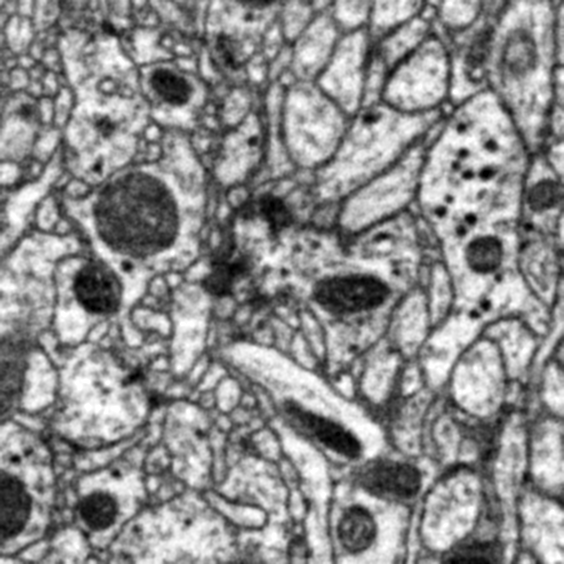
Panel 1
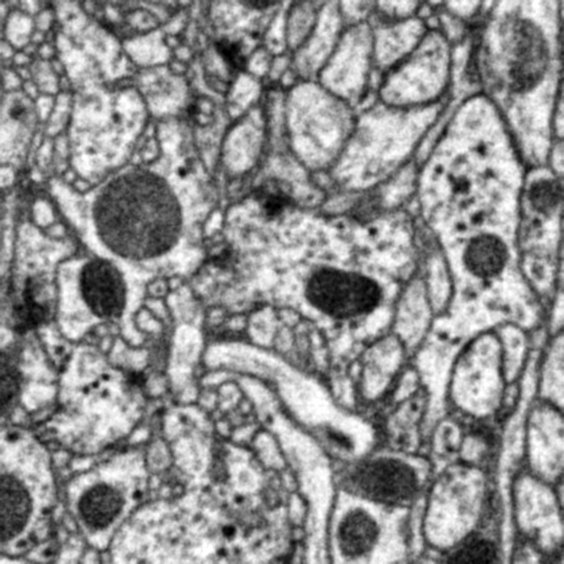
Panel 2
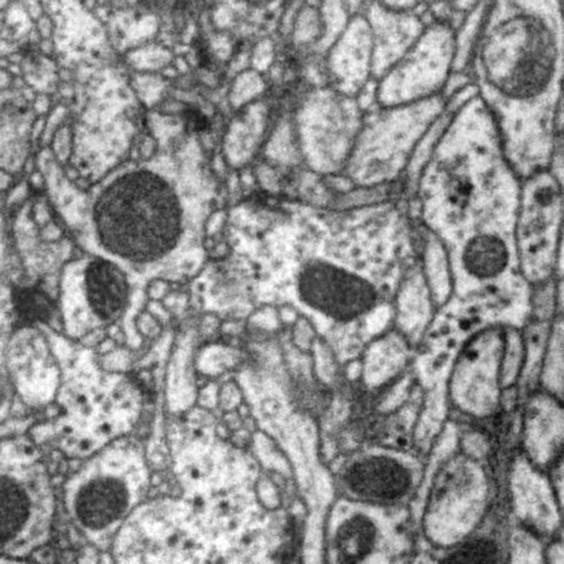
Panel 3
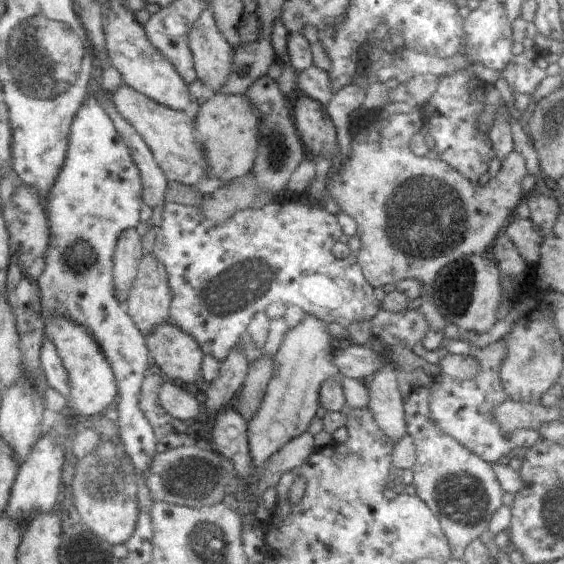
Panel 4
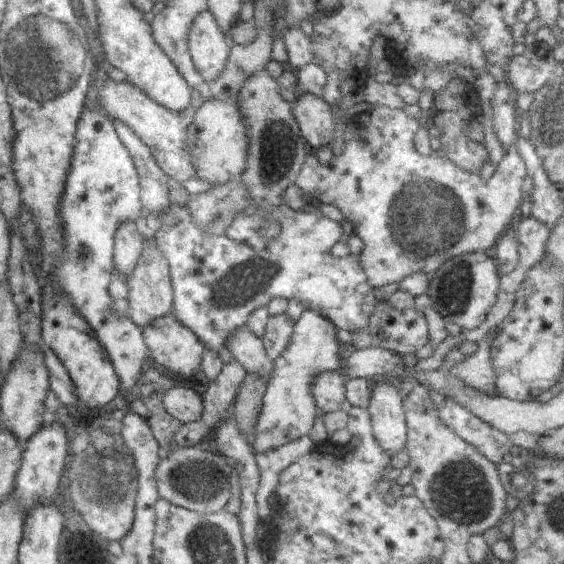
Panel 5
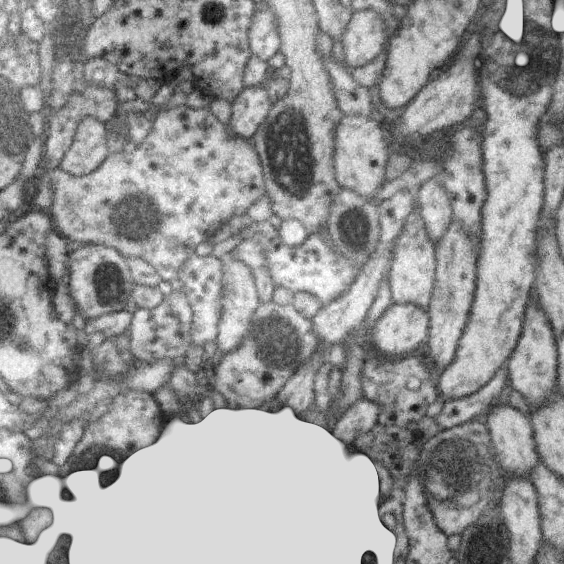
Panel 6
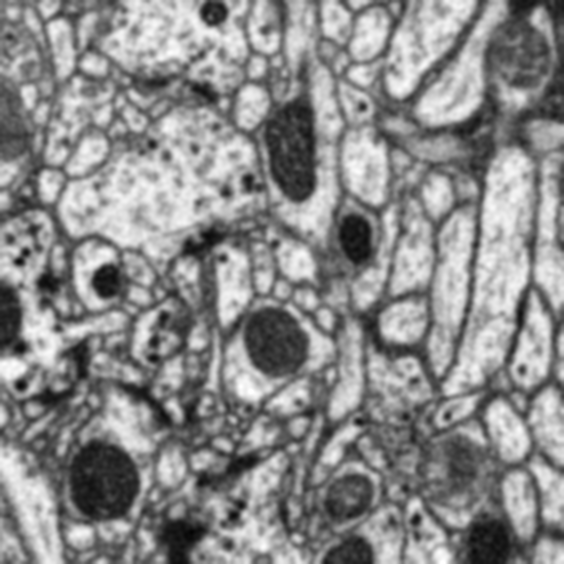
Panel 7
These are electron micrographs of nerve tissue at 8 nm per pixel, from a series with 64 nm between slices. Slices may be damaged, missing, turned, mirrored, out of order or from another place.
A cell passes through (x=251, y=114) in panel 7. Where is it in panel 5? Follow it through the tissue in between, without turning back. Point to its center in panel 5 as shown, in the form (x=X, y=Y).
(x=313, y=117)

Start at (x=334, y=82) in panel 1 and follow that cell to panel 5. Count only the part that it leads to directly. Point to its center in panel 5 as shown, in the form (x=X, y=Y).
(x=207, y=48)

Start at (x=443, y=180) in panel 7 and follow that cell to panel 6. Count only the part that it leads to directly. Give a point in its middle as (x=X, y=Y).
(x=432, y=201)

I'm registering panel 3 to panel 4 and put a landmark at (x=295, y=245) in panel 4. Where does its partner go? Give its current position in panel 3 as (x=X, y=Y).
(x=268, y=245)

